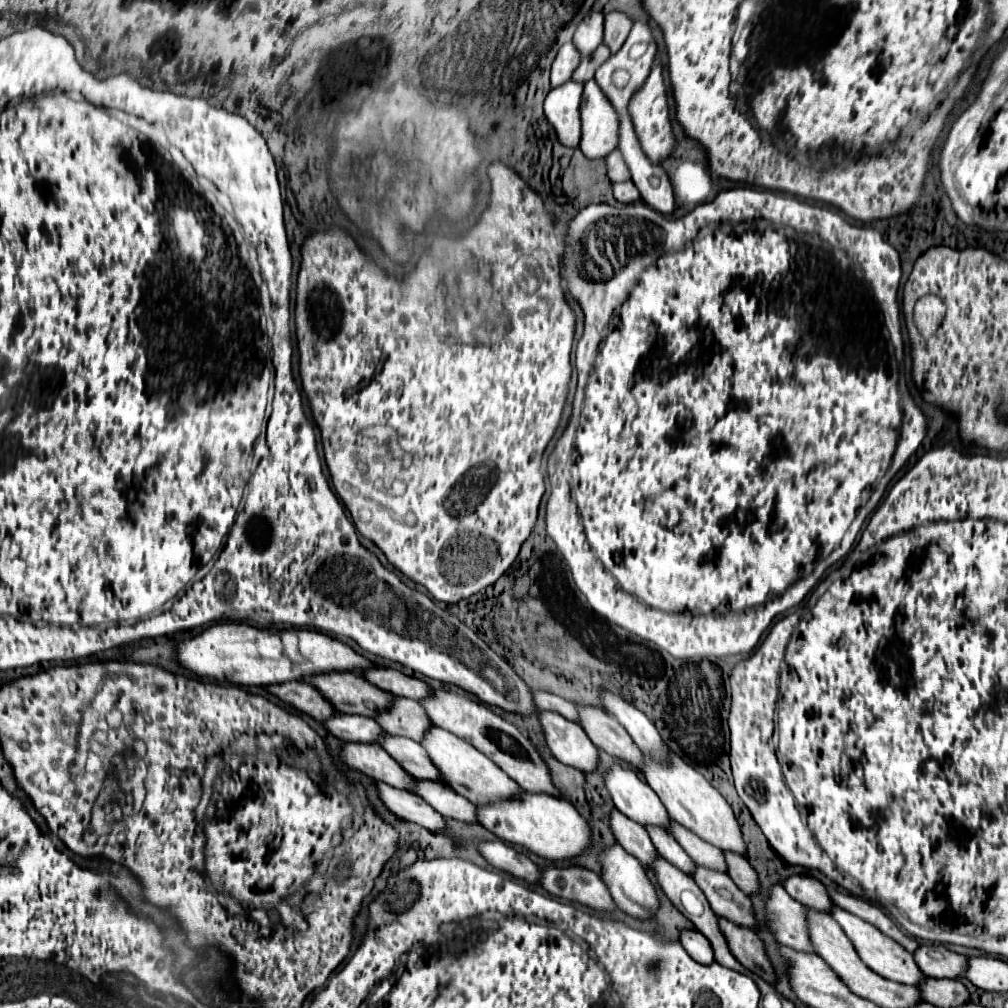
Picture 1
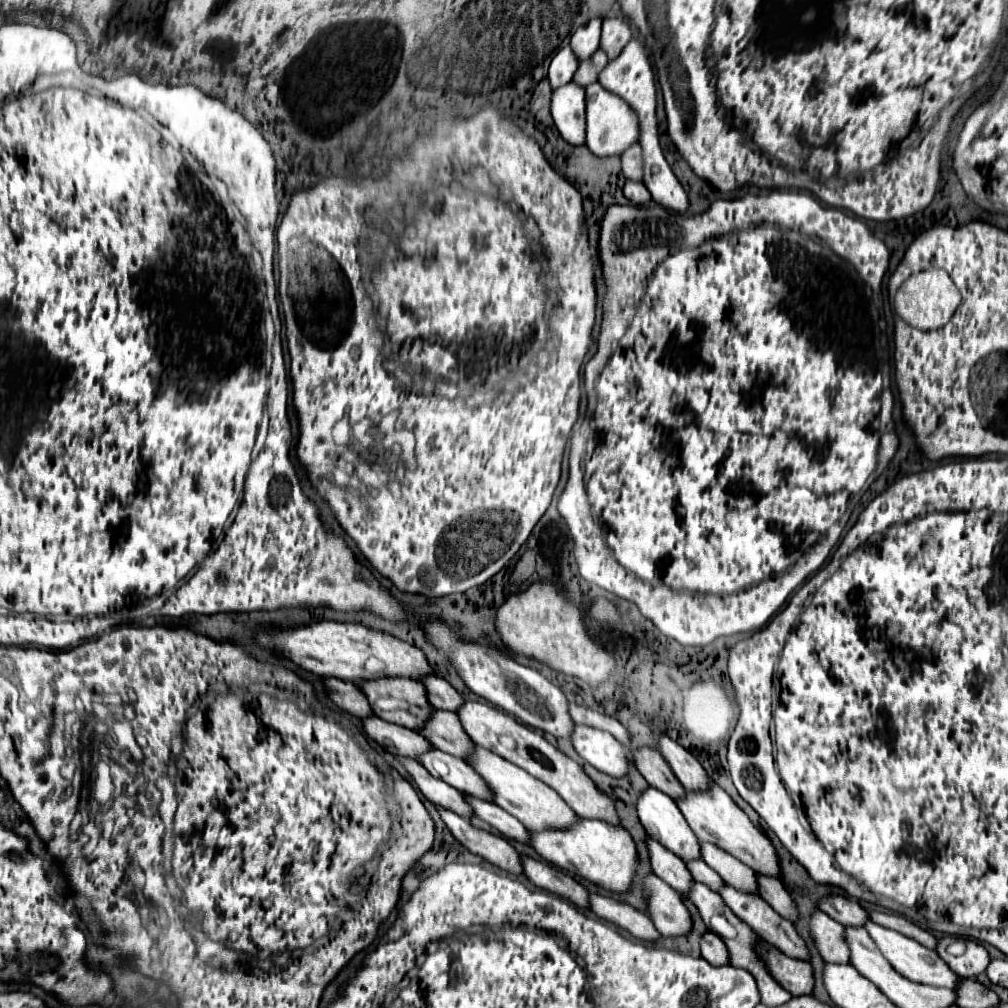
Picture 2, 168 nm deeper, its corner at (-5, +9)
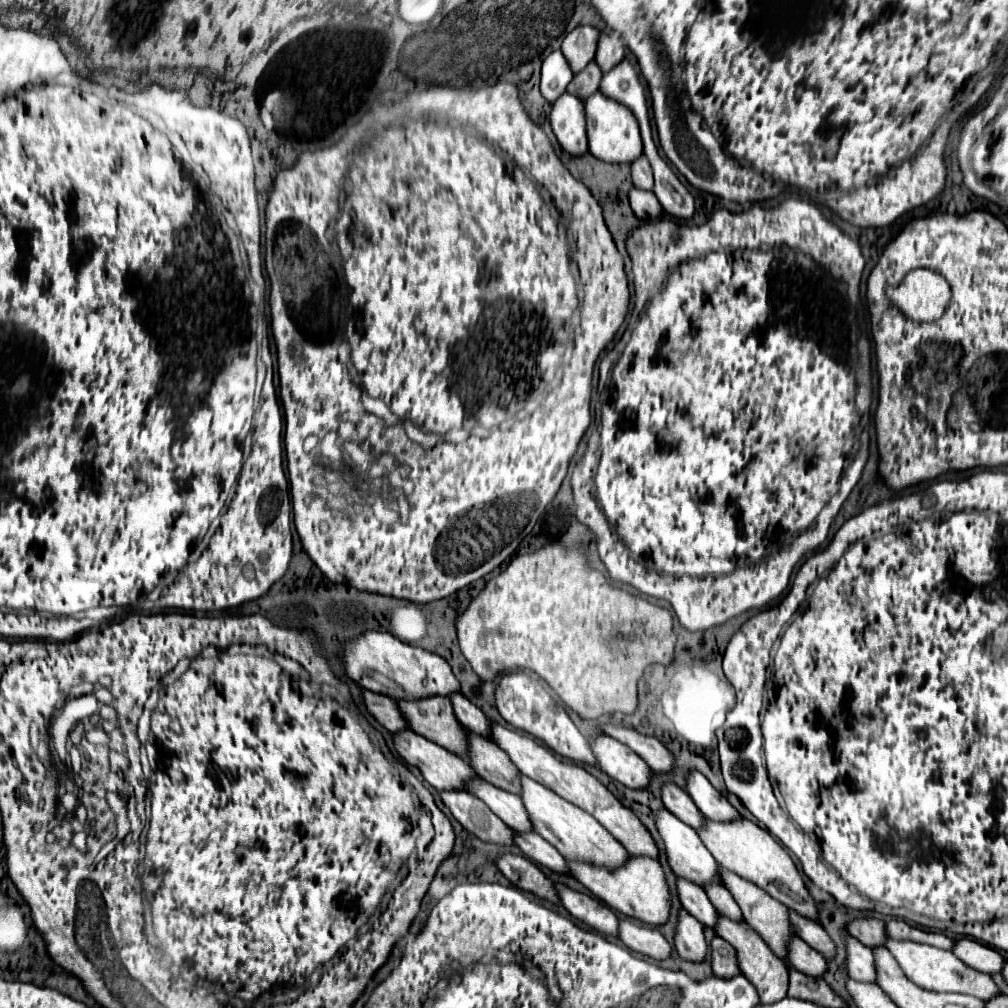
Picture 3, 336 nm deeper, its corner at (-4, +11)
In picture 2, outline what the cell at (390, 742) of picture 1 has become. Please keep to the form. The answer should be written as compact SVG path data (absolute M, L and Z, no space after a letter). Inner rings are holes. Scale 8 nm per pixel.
M432 748L432 750L424 752L418 762L430 774L434 774L436 778L444 780L446 784L454 786L456 790L472 794L476 798L492 800L492 794L488 792L488 786L484 784L484 780L462 758L456 758L452 754L446 754L442 750Z

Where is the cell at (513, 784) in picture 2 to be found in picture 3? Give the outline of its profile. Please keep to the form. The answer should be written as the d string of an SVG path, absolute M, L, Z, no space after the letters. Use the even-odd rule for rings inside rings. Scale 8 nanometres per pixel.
M521 776L521 786L521 800L529 812L535 832L539 832L551 846L563 852L565 860L587 860L587 864L599 864L599 868L621 868L621 864L629 860L629 854L619 844L619 840L615 840L595 818L591 818L591 814L527 776Z

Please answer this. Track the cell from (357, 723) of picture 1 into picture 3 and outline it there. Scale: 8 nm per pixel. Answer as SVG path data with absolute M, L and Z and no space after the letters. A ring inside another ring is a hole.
M409 728L393 734L393 742L395 742L397 752L403 756L403 760L407 764L419 768L423 778L437 790L465 790L463 784L467 784L467 776L477 776L475 772L471 772L471 768L467 768L467 760L463 760L461 756L455 756L453 752L433 744L431 740L423 738L421 734L417 734Z

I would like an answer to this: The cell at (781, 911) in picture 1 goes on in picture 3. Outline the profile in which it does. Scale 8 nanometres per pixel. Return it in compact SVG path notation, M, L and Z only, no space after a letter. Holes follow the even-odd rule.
M843 934L847 946L847 970L849 978L857 982L875 982L875 956L873 950L863 946L857 938Z

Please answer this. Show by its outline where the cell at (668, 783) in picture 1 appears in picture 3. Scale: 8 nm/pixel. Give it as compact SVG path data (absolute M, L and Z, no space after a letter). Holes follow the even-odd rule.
M741 818L731 824L707 820L707 826L703 830L699 830L699 838L703 840L703 844L713 854L713 858L719 862L721 868L735 872L737 876L743 876L743 880L751 880L755 886L763 888L769 896L773 896L775 900L785 904L789 910L799 912L799 916L807 916L809 920L819 922L817 904L811 898L809 890L805 888L803 878L797 872L791 856L783 850L783 846L767 830L759 828L757 824L753 824L747 818Z

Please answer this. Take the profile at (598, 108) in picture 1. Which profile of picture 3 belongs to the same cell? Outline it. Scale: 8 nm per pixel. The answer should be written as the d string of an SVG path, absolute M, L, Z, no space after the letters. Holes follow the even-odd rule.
M595 92L585 100L585 112L587 112L589 152L595 158L603 162L613 162L613 164L631 164L635 156L643 154L639 124L635 122L635 116L623 104L611 98L605 98L601 92Z

